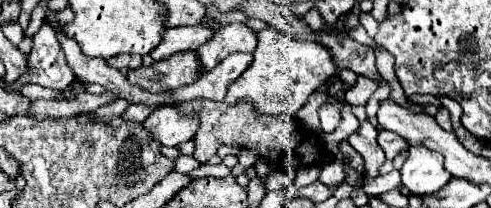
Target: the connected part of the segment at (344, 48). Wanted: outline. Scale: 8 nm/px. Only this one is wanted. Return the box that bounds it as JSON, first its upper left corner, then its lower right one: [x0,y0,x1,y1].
[319,33,377,79]

